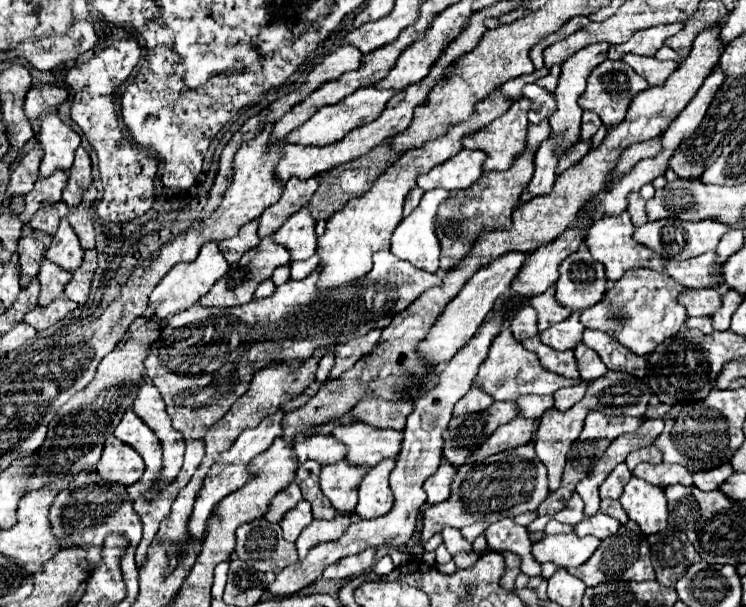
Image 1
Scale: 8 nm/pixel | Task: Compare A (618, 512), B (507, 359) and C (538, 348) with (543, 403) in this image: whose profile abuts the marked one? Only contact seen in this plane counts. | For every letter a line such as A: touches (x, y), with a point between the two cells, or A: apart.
A: apart
B: touches (533, 394)
C: apart

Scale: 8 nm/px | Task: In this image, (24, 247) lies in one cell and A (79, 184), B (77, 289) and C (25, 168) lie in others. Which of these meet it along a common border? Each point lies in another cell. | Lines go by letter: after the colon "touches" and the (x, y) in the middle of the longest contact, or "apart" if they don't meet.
A: apart
B: apart
C: apart

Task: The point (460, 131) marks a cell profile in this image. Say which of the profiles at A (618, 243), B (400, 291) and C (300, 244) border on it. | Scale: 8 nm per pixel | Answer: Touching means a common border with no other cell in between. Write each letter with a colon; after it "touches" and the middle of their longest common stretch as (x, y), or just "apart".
A: apart
B: touches (361, 278)
C: touches (315, 246)

